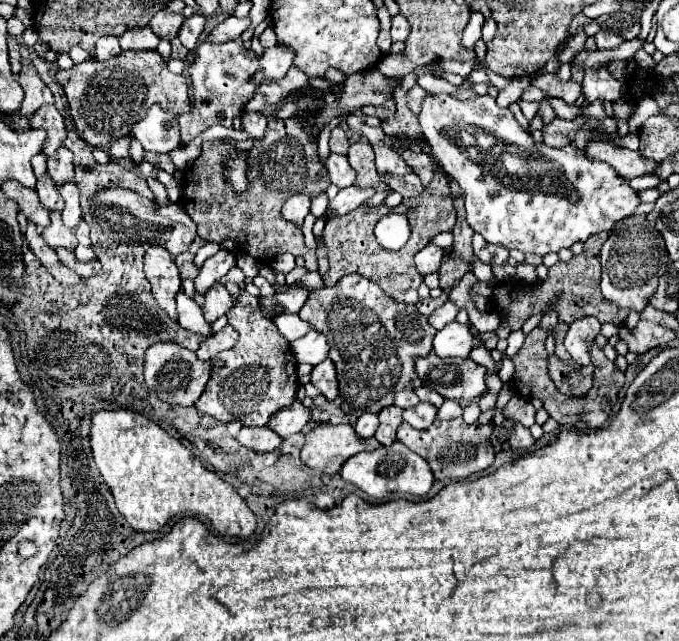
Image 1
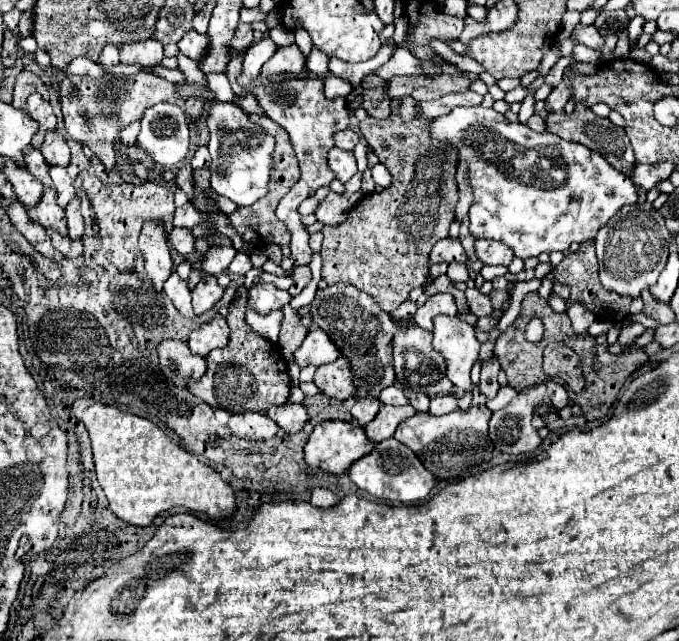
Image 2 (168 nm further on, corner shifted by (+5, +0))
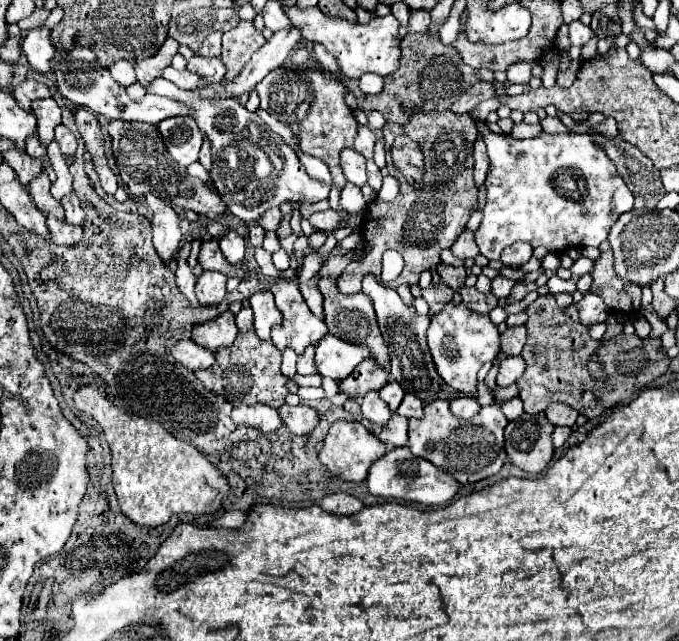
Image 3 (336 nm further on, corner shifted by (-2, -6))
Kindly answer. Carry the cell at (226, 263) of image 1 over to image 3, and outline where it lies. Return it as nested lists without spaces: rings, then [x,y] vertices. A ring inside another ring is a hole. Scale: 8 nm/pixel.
[[[227,231],[221,239],[219,239],[219,247],[225,255],[225,259],[233,265],[239,265],[243,261],[245,255],[245,239],[237,233],[237,231]]]

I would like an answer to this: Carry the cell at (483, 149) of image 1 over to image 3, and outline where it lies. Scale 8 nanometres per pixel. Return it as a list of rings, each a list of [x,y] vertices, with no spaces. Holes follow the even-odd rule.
[[[475,121],[479,135],[485,141],[489,155],[489,173],[485,179],[487,205],[483,209],[481,227],[475,231],[475,241],[489,261],[499,259],[503,247],[515,241],[527,241],[531,247],[545,247],[549,253],[561,253],[569,247],[597,247],[609,235],[609,229],[619,219],[621,213],[633,209],[634,195],[625,185],[623,177],[617,173],[613,161],[603,149],[593,145],[589,135],[569,133],[569,135],[549,135],[541,133],[535,139],[515,139],[507,133],[493,133],[485,121]]]

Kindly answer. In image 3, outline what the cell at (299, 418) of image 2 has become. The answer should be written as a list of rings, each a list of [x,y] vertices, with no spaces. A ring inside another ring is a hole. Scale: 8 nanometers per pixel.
[[[283,405],[283,407],[279,407],[279,415],[281,415],[283,423],[287,425],[287,429],[293,435],[307,435],[319,423],[317,411],[311,409],[311,407],[307,407],[307,405],[297,405],[297,407]]]

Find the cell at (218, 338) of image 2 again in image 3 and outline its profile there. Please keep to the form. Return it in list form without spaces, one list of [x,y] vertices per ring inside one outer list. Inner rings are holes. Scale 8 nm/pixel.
[[[225,311],[219,317],[197,325],[193,329],[193,341],[209,351],[219,351],[221,347],[229,347],[235,341],[237,333],[239,329],[235,325],[235,315],[231,311]]]

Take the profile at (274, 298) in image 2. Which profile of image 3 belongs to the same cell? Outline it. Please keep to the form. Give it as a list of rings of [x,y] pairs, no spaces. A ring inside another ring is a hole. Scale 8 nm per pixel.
[[[279,279],[271,287],[271,293],[275,295],[275,305],[285,317],[285,323],[271,331],[273,345],[279,351],[283,347],[291,347],[301,355],[309,343],[317,343],[327,333],[327,327],[323,319],[309,311],[295,281]]]

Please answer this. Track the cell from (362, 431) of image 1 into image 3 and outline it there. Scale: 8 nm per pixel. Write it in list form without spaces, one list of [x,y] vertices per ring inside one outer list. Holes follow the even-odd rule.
[[[369,391],[361,399],[361,409],[365,411],[365,419],[369,419],[371,423],[377,423],[377,425],[385,425],[391,417],[391,411],[389,411],[387,403],[379,397],[377,391]]]

